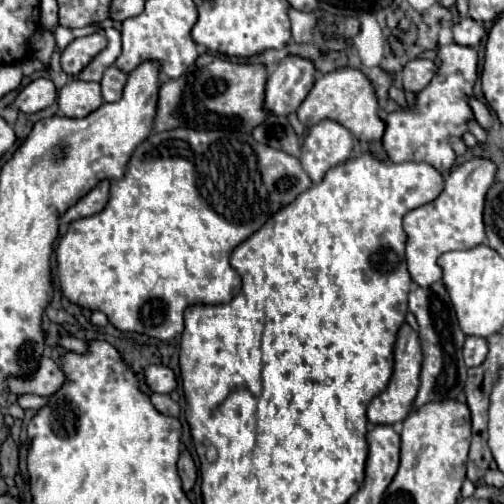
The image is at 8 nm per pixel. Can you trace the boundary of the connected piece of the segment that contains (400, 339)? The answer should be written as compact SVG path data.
M407 323L401 325L399 335L397 335L397 343L395 343L395 367L393 367L393 377L387 385L387 389L383 393L379 393L377 397L371 399L369 407L367 407L367 419L371 423L387 423L393 425L397 421L403 421L409 411L413 409L413 401L419 389L419 371L421 371L421 345L419 345L419 335L417 331L413 331Z

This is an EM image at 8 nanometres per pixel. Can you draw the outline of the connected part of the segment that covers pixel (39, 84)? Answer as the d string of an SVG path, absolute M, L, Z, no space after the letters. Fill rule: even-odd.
M39 77L39 79L31 81L25 89L21 89L21 93L15 99L15 105L23 113L37 113L37 111L53 105L55 97L57 97L57 89L55 89L53 81Z

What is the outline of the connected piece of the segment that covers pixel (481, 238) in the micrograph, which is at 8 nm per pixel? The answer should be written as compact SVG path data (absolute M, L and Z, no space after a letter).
M475 157L451 169L445 179L445 189L441 195L403 217L403 229L409 237L407 241L407 267L413 281L421 287L429 287L431 283L441 279L441 267L437 259L445 251L453 249L471 249L485 243L485 227L483 227L483 205L489 187L495 181L497 165L491 159Z

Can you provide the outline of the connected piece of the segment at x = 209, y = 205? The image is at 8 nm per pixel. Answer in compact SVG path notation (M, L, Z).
M177 127L173 131L163 131L163 133L151 133L131 155L131 161L127 165L127 173L123 179L111 181L111 195L105 205L105 209L93 217L83 217L77 219L69 225L67 233L59 239L57 245L57 271L59 271L59 281L61 281L61 291L63 295L85 307L85 309L97 309L103 311L111 325L115 325L121 331L137 331L145 333L149 337L167 341L173 339L183 331L183 311L187 305L193 303L227 303L235 295L241 293L241 277L239 273L229 265L229 255L231 251L245 241L251 233L255 233L273 213L277 213L283 205L291 203L299 193L303 193L307 187L311 187L309 175L303 171L301 163L297 157L277 151L269 145L257 143L253 135L241 133L241 131L195 131L187 127Z

